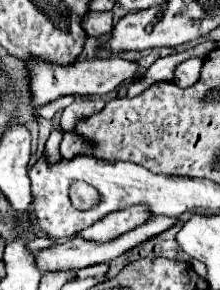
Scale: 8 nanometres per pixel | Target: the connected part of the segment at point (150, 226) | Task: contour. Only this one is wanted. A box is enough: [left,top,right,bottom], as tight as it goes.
[34,217,176,273]

